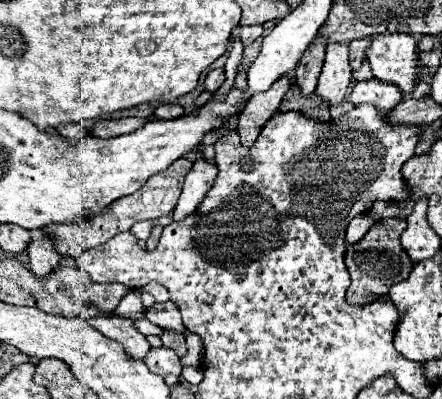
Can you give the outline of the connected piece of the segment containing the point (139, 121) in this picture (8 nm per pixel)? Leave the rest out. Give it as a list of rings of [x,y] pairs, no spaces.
[[[120,118],[120,120],[98,120],[94,124],[94,128],[90,130],[92,136],[96,138],[114,138],[114,136],[122,136],[128,132],[134,132],[136,128],[144,126],[146,120],[144,118]]]

